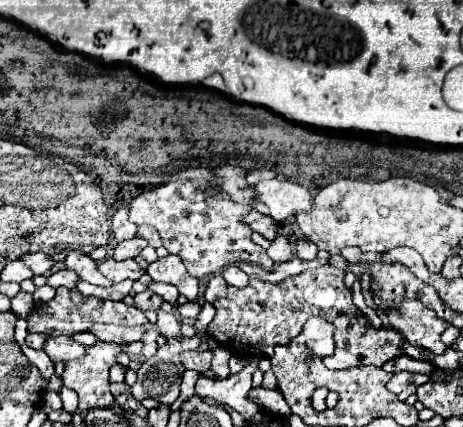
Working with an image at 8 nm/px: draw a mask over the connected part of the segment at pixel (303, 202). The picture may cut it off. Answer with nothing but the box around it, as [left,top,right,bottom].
[254,180,312,222]

